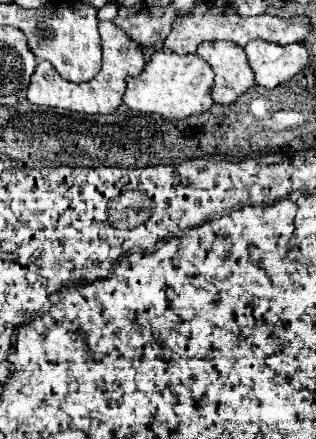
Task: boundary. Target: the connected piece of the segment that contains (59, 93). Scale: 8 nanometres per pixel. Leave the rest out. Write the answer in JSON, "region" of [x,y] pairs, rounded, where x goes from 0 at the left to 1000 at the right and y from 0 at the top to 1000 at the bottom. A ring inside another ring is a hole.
{"region":[[[354,48],[316,52],[310,66],[316,66],[316,84],[323,84],[323,116],[329,116],[329,144],[323,144],[316,166],[272,189],[222,189],[209,180],[196,180],[152,139],[133,139],[114,153],[114,162],[101,166],[101,185],[82,207],[82,221],[95,235],[222,248],[222,253],[247,253],[247,257],[361,257],[386,239],[386,221],[399,207],[399,180],[437,175],[456,157],[449,107],[437,98],[424,98],[418,89],[405,89],[405,80]]]}

